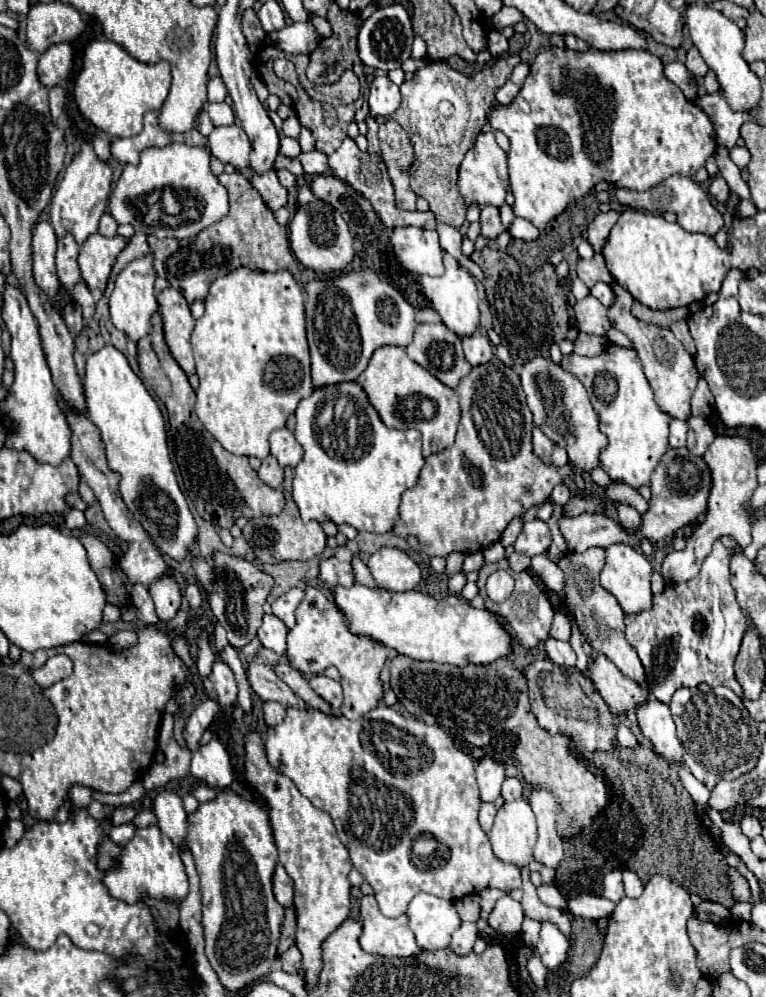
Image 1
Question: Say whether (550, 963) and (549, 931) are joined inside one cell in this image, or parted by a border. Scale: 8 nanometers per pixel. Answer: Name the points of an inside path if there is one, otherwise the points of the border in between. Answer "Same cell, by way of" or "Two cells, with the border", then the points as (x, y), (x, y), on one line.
Same cell, by way of (553, 947)

